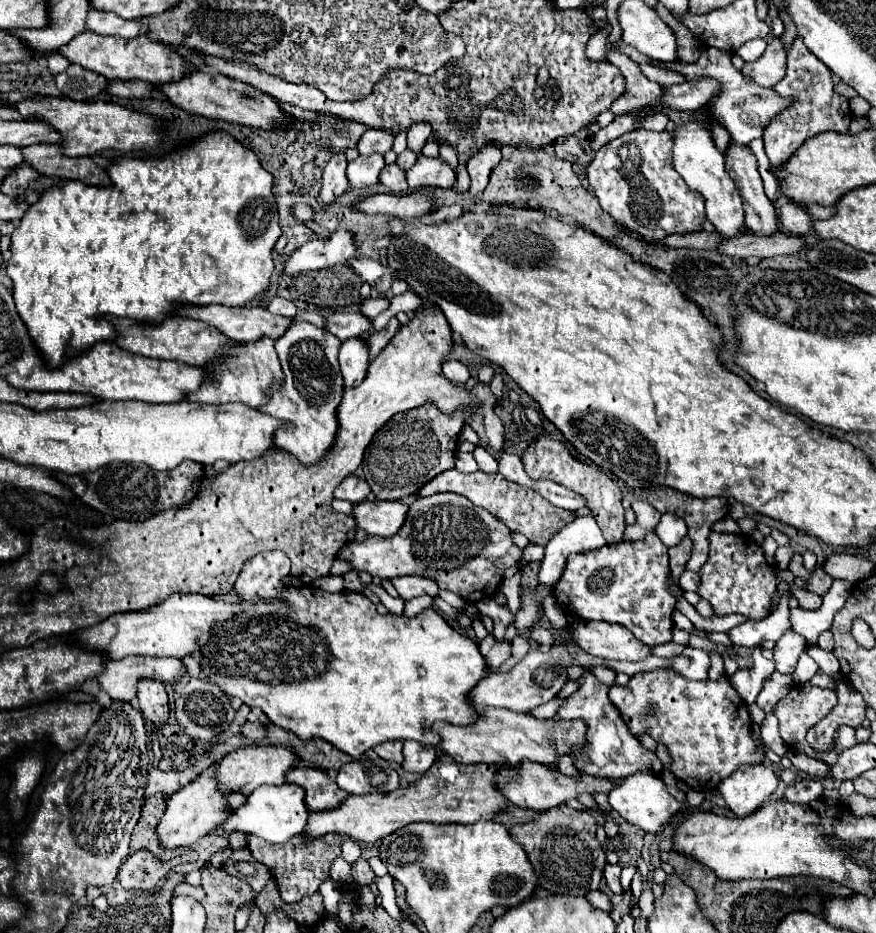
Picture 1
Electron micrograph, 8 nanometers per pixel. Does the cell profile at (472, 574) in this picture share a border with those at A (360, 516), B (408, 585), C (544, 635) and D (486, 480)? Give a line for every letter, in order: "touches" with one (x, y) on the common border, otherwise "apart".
A: touches (396, 531)
B: touches (419, 575)
C: apart
D: touches (473, 503)

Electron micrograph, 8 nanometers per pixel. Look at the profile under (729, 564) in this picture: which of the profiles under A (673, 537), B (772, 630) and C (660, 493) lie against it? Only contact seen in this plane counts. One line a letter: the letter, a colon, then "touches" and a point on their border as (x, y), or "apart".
A: apart
B: touches (759, 619)
C: touches (708, 551)

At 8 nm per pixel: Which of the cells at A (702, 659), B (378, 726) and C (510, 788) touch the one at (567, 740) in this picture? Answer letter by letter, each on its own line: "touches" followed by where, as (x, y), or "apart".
A: apart
B: touches (452, 723)
C: touches (530, 761)

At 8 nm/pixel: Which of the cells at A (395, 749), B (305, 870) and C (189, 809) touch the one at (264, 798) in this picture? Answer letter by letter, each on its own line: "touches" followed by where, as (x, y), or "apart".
A: apart
B: touches (273, 842)
C: touches (227, 818)

